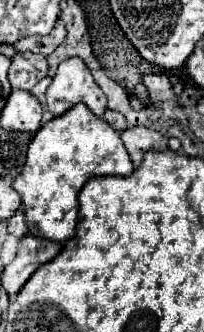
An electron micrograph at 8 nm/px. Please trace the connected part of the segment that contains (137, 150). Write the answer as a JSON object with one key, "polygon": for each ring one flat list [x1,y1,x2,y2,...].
{"polygon":[[133,126,121,132,121,140,131,156,131,162,135,164,135,168,139,168,143,154,149,150,167,150,167,138,161,132,149,130,145,126]]}

